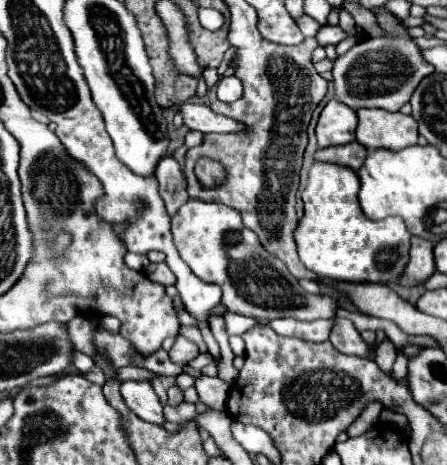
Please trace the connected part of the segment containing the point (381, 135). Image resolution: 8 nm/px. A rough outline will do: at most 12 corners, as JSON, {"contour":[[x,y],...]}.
{"contour":[[357,110],[367,150],[417,144],[417,122],[401,112]]}

